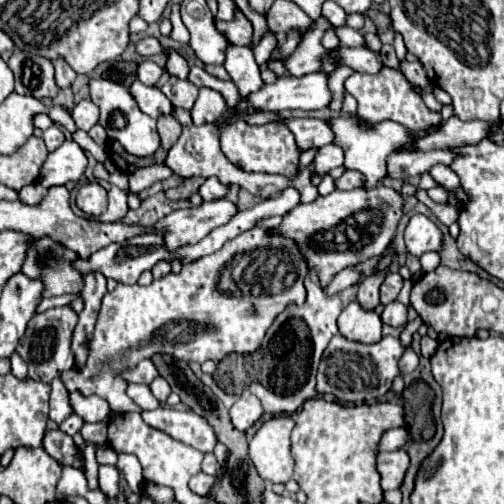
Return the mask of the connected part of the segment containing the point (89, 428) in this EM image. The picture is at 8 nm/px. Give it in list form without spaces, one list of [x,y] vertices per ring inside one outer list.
[[[84,423],[84,427],[80,429],[80,435],[84,441],[92,443],[92,445],[106,445],[106,423]]]

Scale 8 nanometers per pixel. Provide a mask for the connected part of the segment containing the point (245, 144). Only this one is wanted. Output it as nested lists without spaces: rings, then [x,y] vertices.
[[[234,121],[230,127],[220,127],[220,147],[230,163],[244,171],[278,173],[290,179],[300,175],[300,147],[296,145],[294,133],[284,121],[272,121],[266,125],[248,125],[246,121]]]

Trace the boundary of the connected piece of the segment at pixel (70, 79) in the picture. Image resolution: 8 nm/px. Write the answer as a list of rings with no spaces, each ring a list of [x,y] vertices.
[[[56,59],[56,85],[60,87],[60,89],[66,89],[66,87],[70,87],[72,83],[74,83],[74,79],[76,79],[76,73],[62,61],[62,59]]]

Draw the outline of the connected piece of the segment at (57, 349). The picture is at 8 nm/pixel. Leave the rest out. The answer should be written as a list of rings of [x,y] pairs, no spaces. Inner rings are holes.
[[[54,307],[44,313],[36,313],[30,319],[24,337],[16,347],[16,353],[26,361],[28,375],[32,379],[50,383],[54,377],[60,377],[64,371],[74,367],[74,355],[70,351],[70,343],[72,343],[72,331],[76,321],[78,321],[78,315],[72,307]]]

